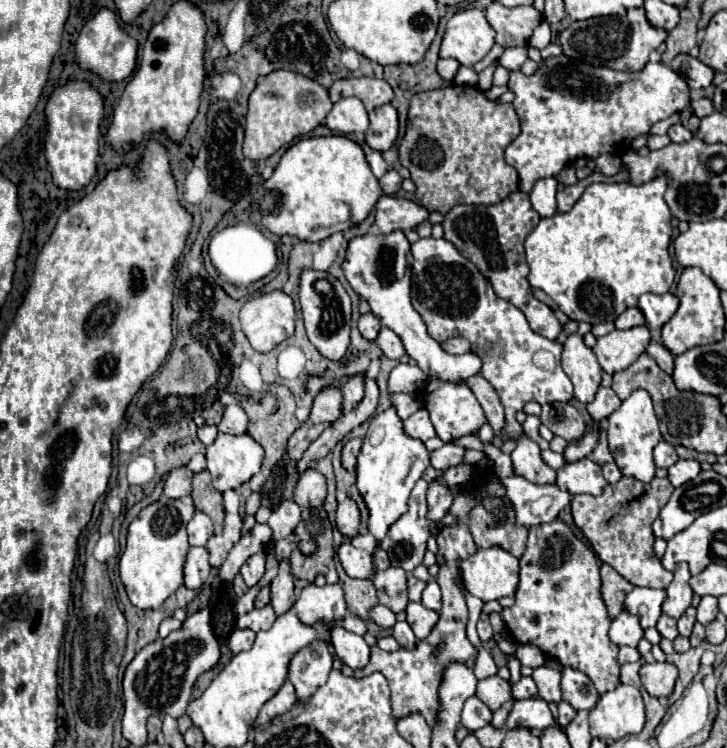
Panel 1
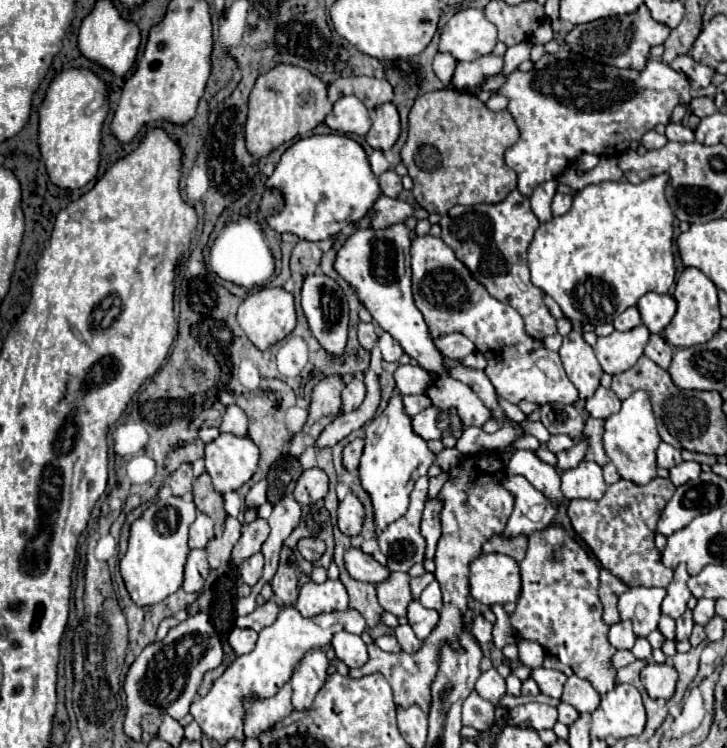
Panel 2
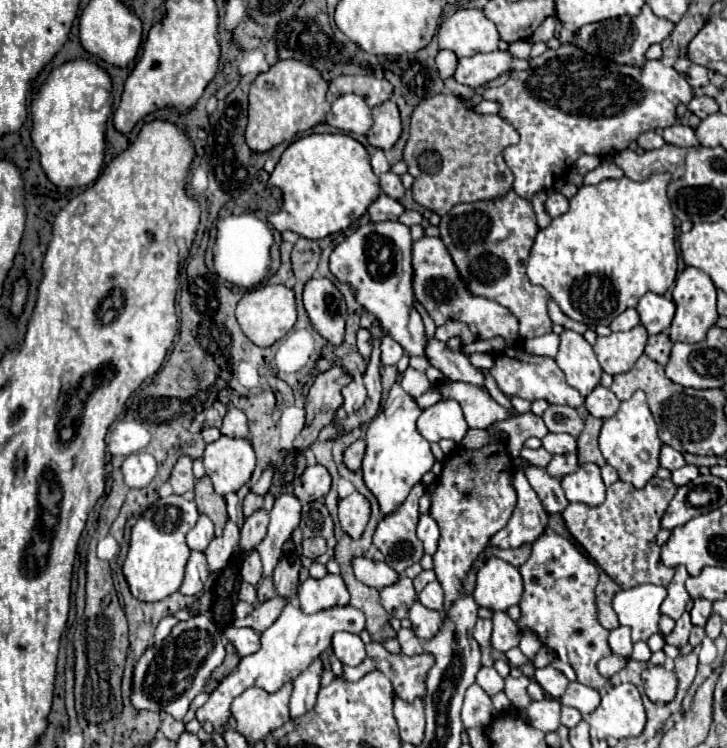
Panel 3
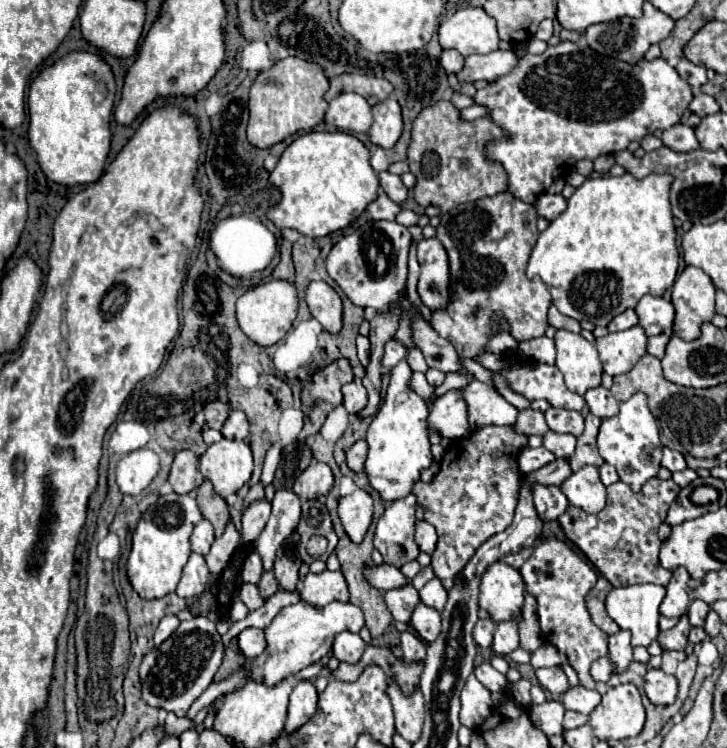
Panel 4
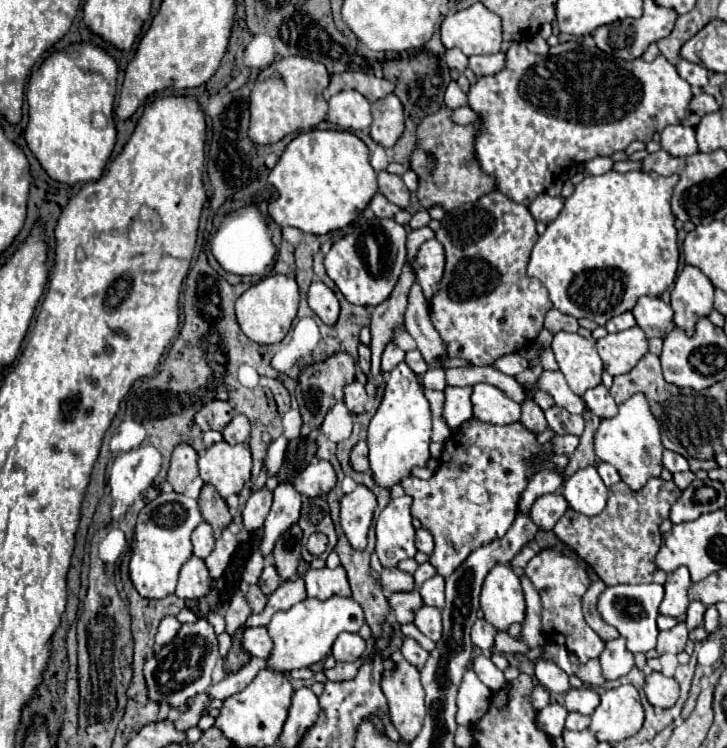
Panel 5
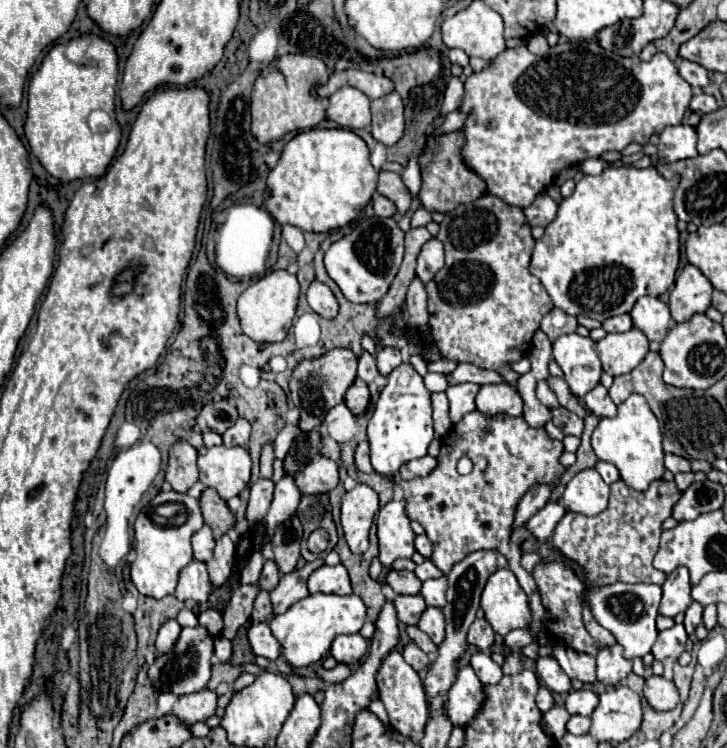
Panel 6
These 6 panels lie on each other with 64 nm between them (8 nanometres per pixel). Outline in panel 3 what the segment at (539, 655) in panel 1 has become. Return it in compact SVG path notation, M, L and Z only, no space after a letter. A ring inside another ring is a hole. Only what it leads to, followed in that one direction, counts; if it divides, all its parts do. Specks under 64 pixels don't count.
M522 632L522 638L520 638L520 650L528 656L528 660L534 658L534 654L540 650L540 646L542 646L542 642L538 640L536 634L532 634L532 632Z

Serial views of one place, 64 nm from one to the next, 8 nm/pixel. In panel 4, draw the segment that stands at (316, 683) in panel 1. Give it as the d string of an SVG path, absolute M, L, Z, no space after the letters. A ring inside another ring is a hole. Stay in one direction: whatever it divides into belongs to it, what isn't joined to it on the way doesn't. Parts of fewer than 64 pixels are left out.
M302 680L294 686L294 692L290 694L290 706L288 706L288 720L284 726L284 732L296 732L300 724L306 724L316 714L318 704L318 692L312 682Z

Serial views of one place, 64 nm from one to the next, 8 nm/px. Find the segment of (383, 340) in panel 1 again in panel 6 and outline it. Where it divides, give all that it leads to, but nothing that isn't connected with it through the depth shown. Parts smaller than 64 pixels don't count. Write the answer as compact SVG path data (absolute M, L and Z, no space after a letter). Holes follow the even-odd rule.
M382 348L376 356L376 362L378 362L378 370L382 376L388 376L396 366L402 364L402 358L400 358L400 350L398 348Z

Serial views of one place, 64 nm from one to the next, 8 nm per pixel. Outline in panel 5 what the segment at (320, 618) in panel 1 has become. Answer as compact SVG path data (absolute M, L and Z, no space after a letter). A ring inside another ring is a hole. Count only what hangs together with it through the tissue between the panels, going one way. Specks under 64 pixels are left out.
M342 566L330 570L330 568L320 568L320 570L308 570L306 572L306 590L310 598L320 598L326 600L334 594L338 596L350 596L350 584L346 578L346 572Z

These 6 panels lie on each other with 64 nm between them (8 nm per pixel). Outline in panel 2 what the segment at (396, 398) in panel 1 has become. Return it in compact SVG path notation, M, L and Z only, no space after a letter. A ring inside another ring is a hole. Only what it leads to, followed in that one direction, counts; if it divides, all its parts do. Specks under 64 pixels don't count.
M420 394L420 396L404 396L404 410L406 414L418 414L422 412L424 408L428 408L432 404L432 400L428 400L426 394Z

